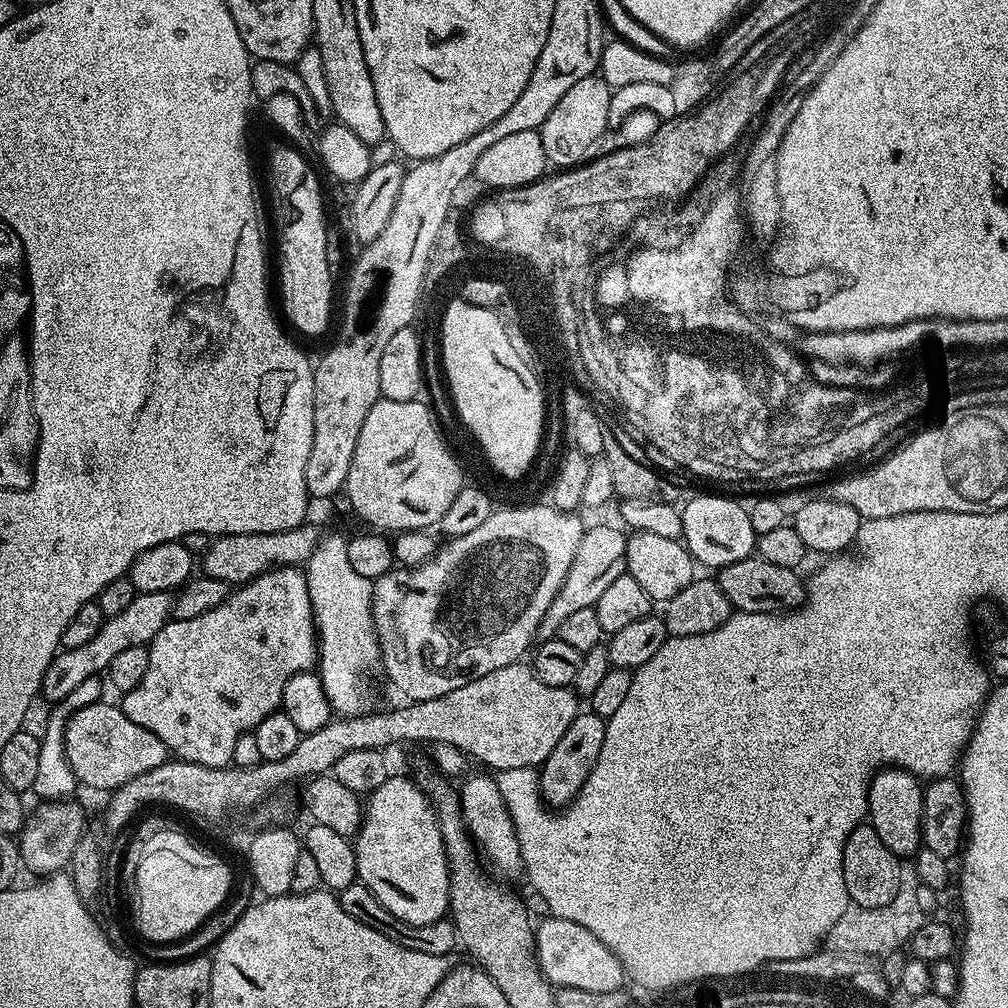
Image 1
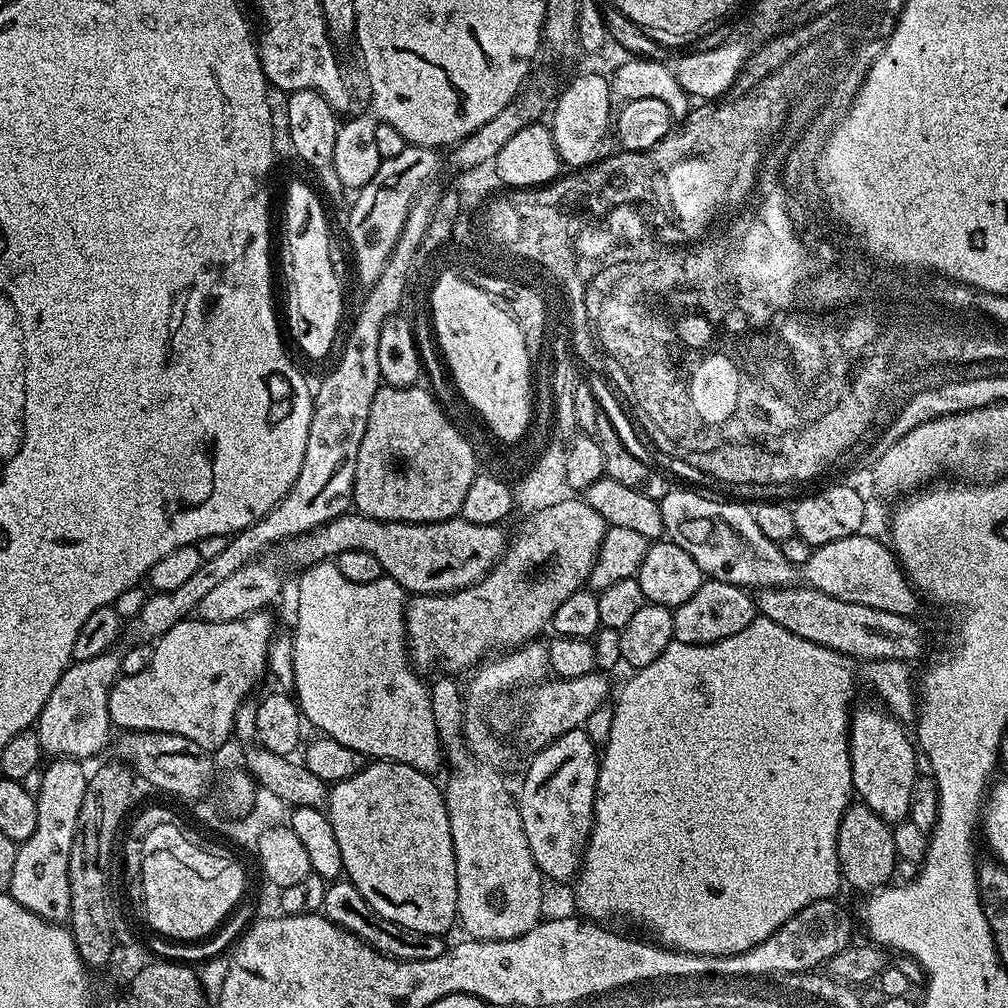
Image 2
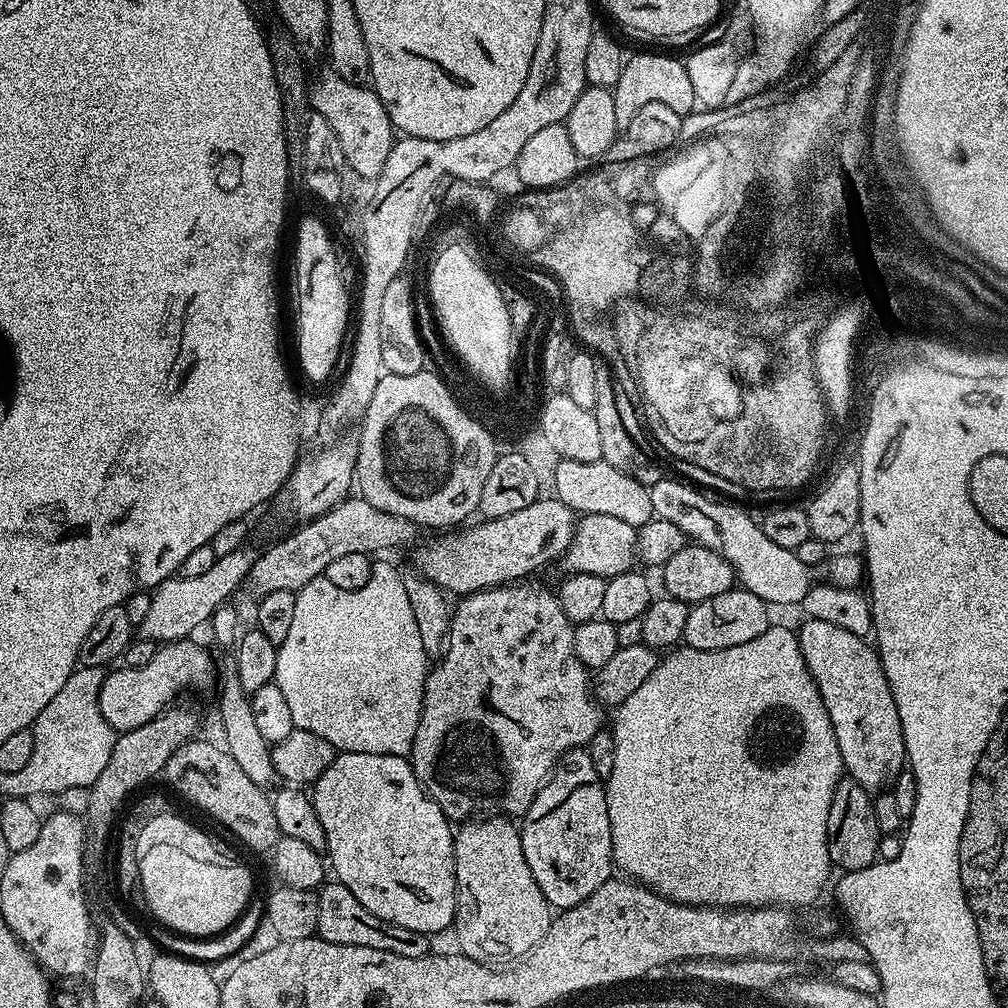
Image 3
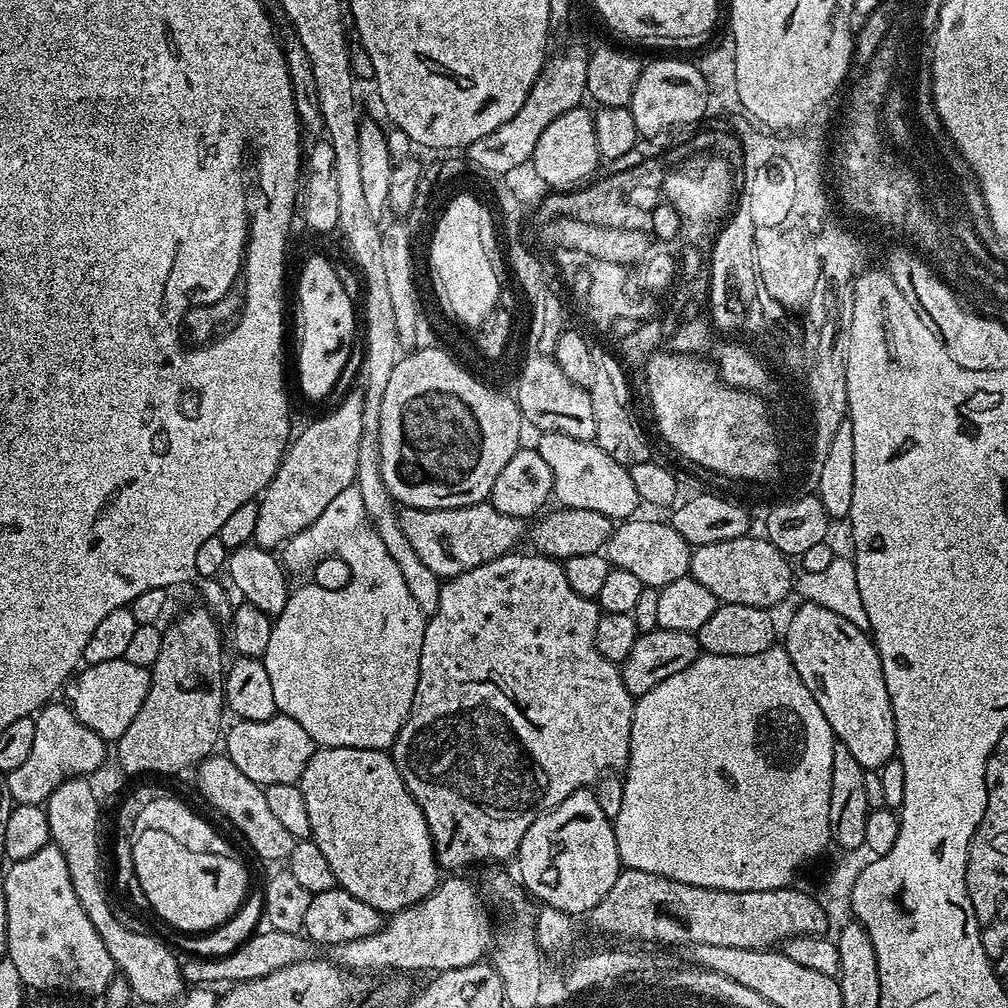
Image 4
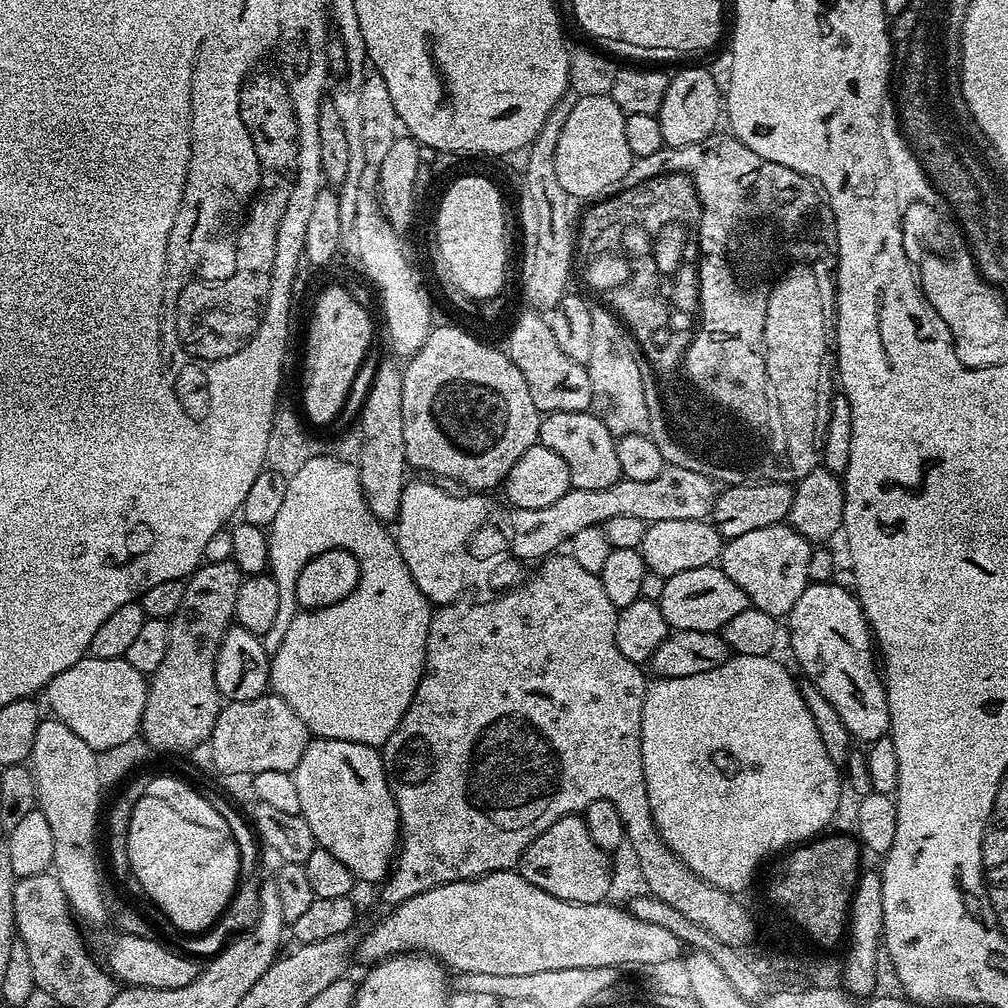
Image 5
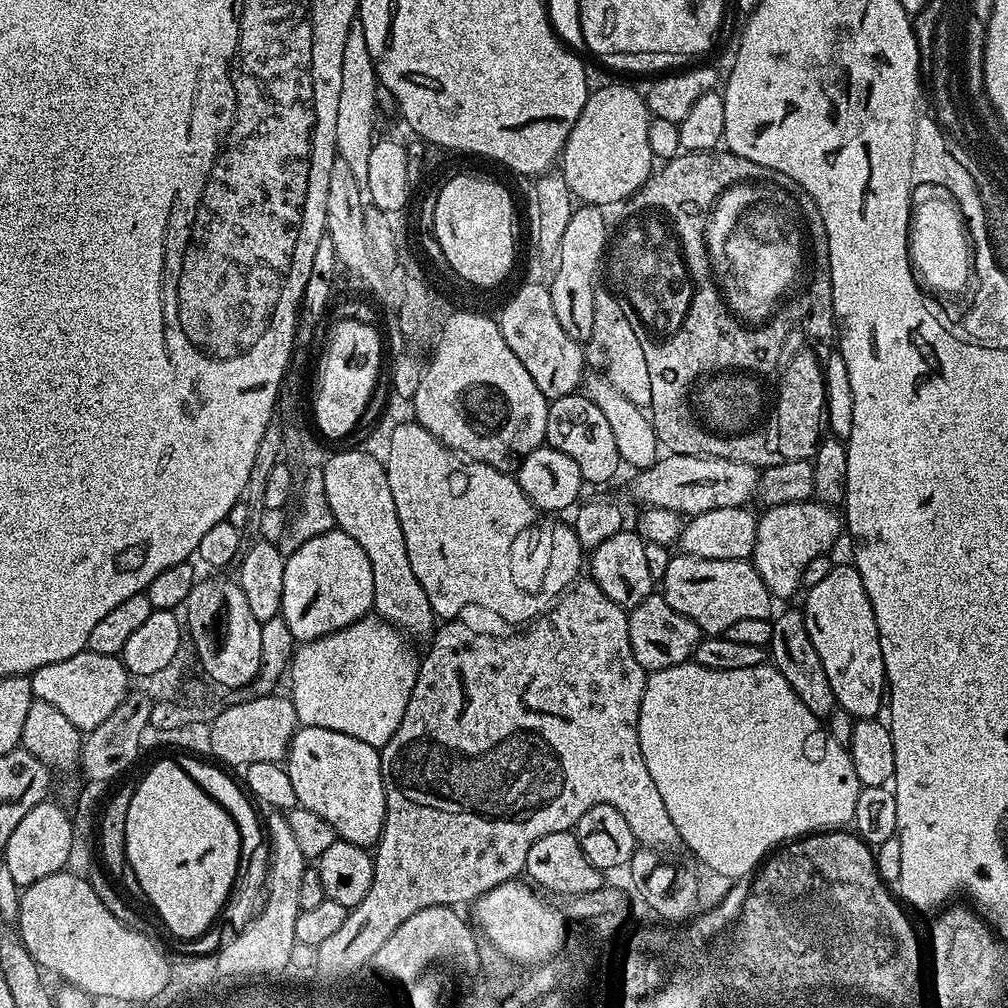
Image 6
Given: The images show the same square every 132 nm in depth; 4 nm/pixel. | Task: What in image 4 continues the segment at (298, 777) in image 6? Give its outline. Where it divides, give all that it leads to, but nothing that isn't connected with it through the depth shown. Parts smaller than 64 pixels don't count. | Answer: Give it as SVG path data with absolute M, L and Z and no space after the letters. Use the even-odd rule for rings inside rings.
M317 747L310 762L306 762L306 770L301 774L298 783L302 790L302 798L306 798L306 814L310 817L310 830L312 831L310 838L318 846L318 850L322 850L326 862L330 862L330 870L334 870L337 885L345 888L350 894L354 894L354 898L358 898L358 902L366 902L366 906L374 906L374 910L378 910L382 914L395 914L401 912L403 908L409 908L422 902L436 889L436 885L442 879L442 872L436 862L436 851L432 845L432 835L428 829L428 823L418 802L414 802L406 782L402 782L402 774L398 774L398 766L392 761L392 757L387 751L378 748Z

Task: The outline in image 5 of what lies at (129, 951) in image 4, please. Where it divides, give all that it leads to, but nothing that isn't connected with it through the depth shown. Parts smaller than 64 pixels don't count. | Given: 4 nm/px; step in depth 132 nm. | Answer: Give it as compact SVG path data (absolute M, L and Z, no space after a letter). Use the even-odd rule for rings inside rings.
M55 718L41 719L38 730L34 734L34 746L30 757L31 767L35 775L35 803L42 814L46 814L46 822L50 822L50 835L54 838L54 858L51 871L54 873L62 893L68 900L68 907L77 917L79 915L88 924L107 925L110 920L110 900L104 897L104 880L100 877L100 856L96 853L96 827L102 824L102 808L100 812L100 793L102 787L96 769L97 753L70 726L66 726Z

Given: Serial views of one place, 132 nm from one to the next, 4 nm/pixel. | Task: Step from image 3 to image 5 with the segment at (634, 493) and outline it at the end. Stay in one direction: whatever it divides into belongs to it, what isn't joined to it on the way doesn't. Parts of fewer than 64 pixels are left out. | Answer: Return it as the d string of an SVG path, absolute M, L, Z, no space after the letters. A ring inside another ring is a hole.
M595 411L550 412L540 417L540 438L542 446L554 450L570 469L570 482L578 490L606 490L621 480L616 443L610 430L600 421Z

